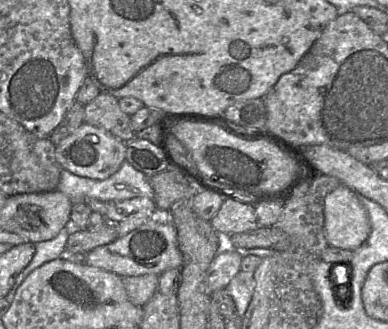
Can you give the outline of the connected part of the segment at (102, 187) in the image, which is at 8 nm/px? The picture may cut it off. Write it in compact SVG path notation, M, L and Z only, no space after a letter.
M126 160L116 173L104 180L77 176L62 168L57 189L69 198L72 205L89 199L102 202L136 197L154 199L149 177Z

